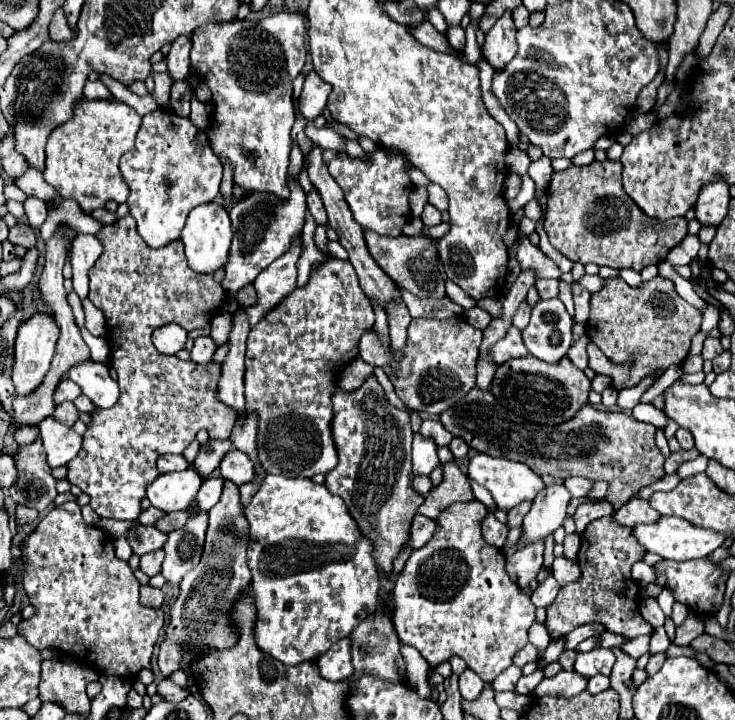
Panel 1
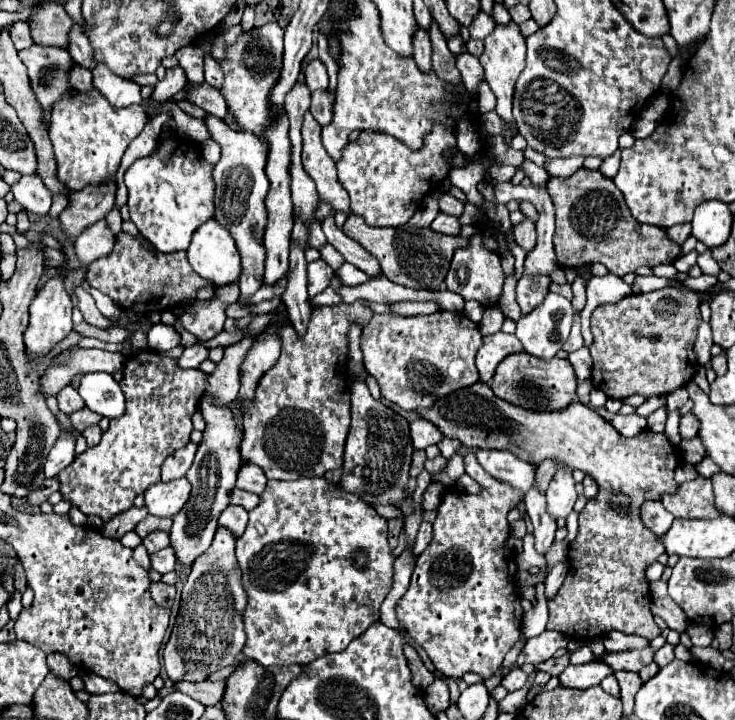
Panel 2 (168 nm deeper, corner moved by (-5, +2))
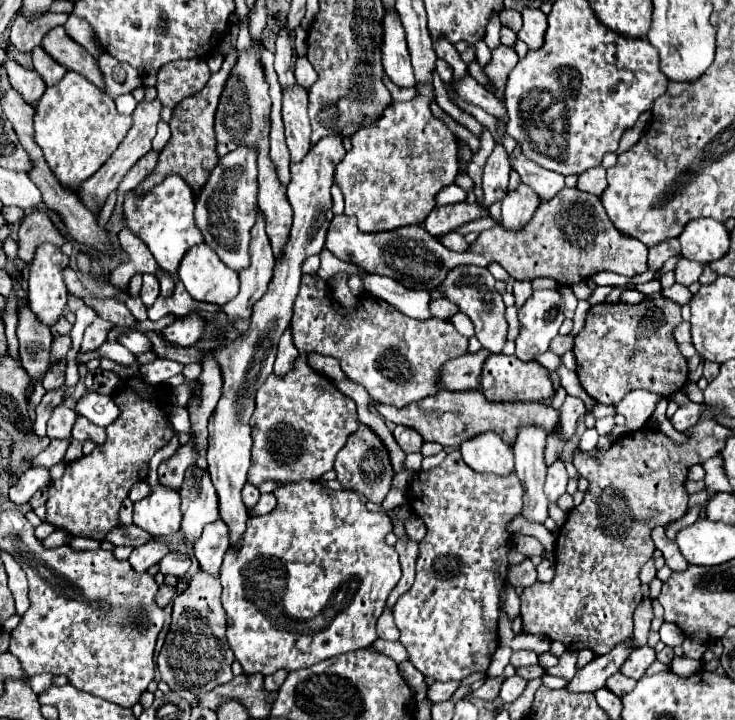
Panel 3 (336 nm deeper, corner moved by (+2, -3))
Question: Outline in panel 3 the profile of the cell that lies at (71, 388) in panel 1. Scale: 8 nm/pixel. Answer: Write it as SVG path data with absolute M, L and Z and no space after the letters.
M59 404L53 408L53 414L47 422L47 436L49 438L71 438L71 426L77 420L77 412Z

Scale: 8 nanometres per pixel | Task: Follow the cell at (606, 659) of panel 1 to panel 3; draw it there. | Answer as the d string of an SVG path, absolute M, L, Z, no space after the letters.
M637 648L627 656L627 660L619 668L619 672L623 676L639 680L643 676L643 672L653 664L653 660L655 660L655 650L653 648Z

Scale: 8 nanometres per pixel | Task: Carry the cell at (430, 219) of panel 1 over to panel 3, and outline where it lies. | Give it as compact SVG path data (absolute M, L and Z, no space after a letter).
M447 232L447 234L443 234L443 236L439 236L439 242L445 246L445 248L449 248L449 250L455 250L455 252L461 252L461 250L467 250L467 242L465 242L465 238L459 234L459 232Z

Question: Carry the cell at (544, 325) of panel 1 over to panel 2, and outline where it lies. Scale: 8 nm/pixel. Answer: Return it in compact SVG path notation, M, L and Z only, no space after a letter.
M549 292L544 301L518 321L516 337L526 353L552 359L568 339L573 324L572 303L565 297Z

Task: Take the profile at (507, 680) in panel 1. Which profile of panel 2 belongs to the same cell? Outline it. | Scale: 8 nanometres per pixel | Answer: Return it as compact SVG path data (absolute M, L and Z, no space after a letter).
M518 667L518 669L510 671L510 673L502 679L502 685L504 685L508 691L516 691L516 689L522 689L526 681L528 681L528 675Z

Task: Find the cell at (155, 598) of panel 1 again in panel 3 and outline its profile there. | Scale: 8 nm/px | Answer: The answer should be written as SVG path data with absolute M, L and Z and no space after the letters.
M167 584L159 586L159 590L157 590L157 596L155 596L155 602L157 602L157 606L159 606L159 608L165 608L165 606L171 602L173 594L175 594L175 588L173 588L173 586L167 586Z

